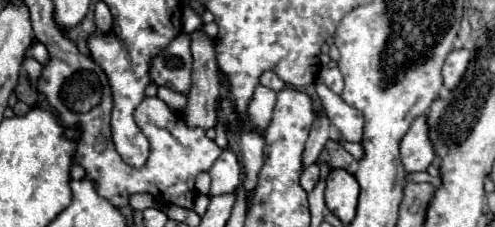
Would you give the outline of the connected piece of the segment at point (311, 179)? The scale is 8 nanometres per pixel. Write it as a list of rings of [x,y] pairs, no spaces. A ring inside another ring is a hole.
[[[314,163],[314,165],[310,165],[310,167],[306,167],[306,169],[302,171],[300,185],[302,185],[302,189],[304,189],[304,191],[308,191],[308,193],[310,193],[310,191],[316,187],[318,179],[320,179],[320,167],[318,167],[318,163]]]

